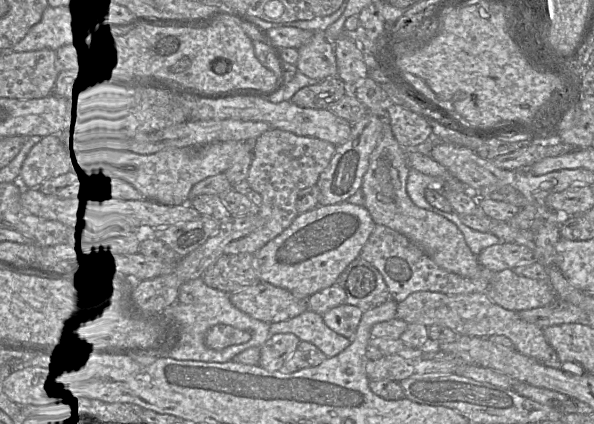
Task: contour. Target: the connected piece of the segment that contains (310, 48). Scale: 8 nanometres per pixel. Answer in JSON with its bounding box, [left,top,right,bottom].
[297,32,338,80]

